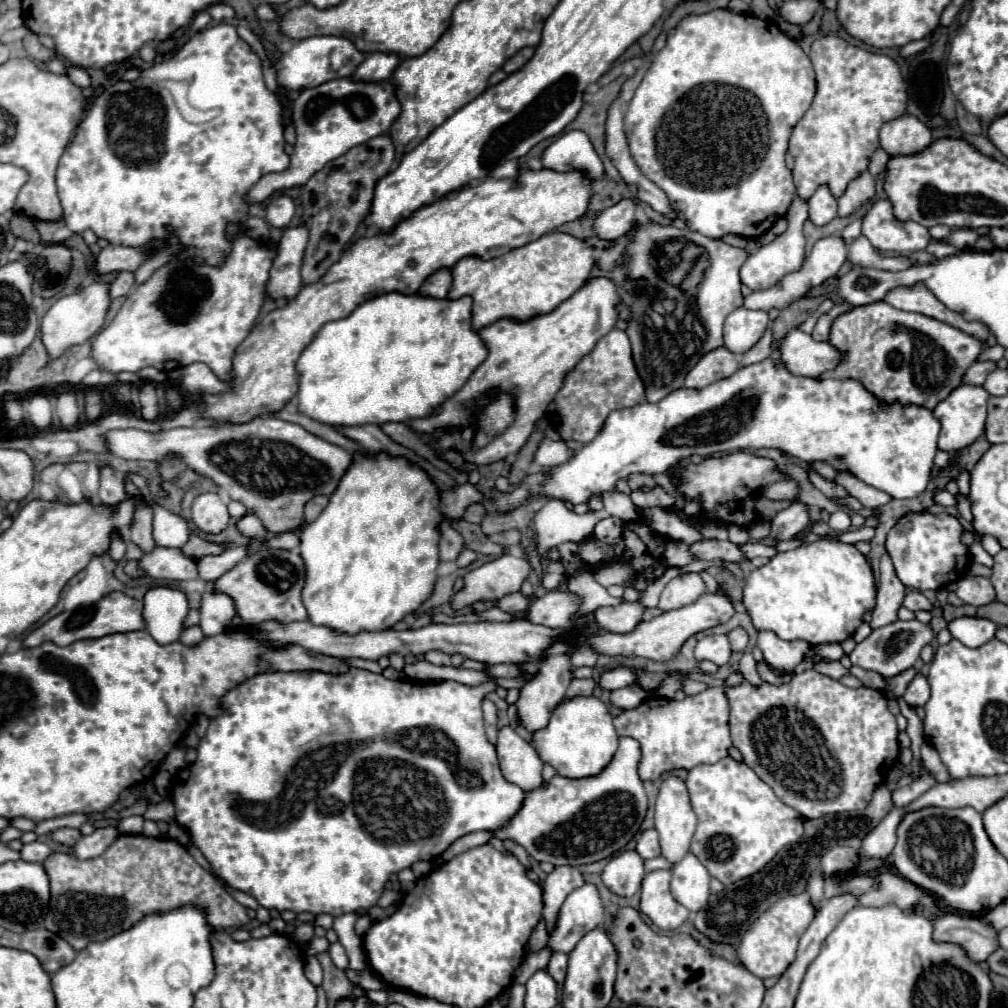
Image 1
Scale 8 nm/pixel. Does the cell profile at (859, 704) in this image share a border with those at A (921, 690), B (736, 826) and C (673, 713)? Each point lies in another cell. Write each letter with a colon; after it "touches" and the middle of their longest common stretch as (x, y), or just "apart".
A: apart
B: touches (773, 790)
C: touches (729, 711)

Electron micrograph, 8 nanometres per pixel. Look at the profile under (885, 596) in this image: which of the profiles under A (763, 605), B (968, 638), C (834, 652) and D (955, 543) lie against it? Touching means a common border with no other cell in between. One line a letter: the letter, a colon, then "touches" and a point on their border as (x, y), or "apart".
A: touches (875, 595)
B: apart
C: apart
D: touches (894, 569)

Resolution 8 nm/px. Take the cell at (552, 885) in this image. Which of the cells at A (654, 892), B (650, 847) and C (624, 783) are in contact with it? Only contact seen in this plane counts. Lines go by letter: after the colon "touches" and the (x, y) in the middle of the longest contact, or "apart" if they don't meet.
A: apart
B: apart
C: touches (567, 864)

